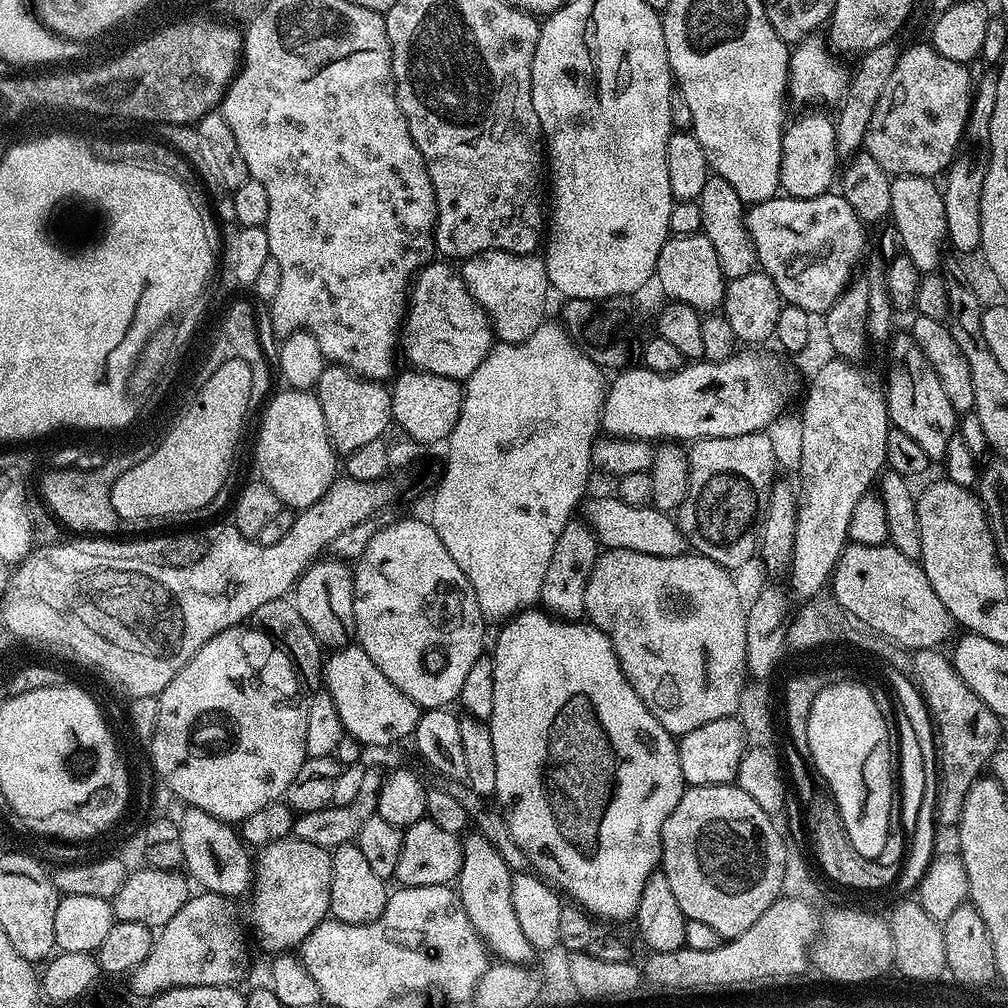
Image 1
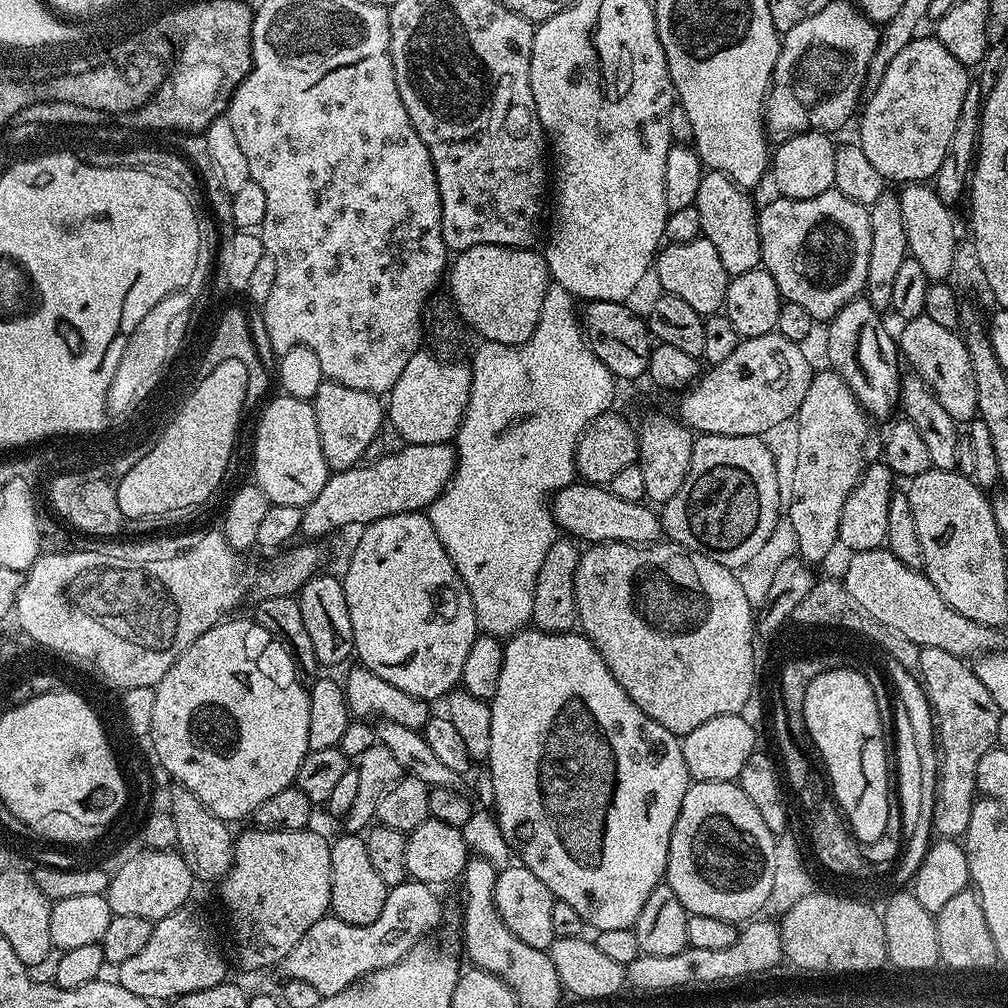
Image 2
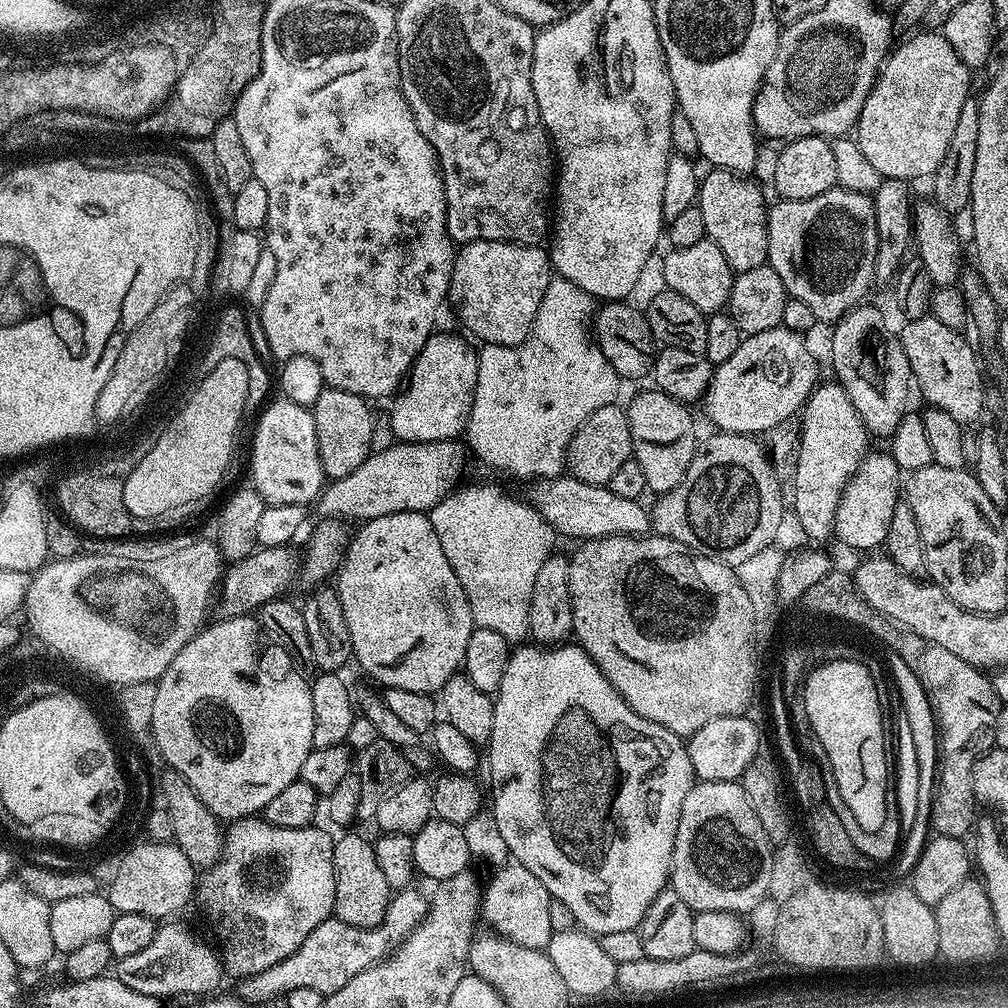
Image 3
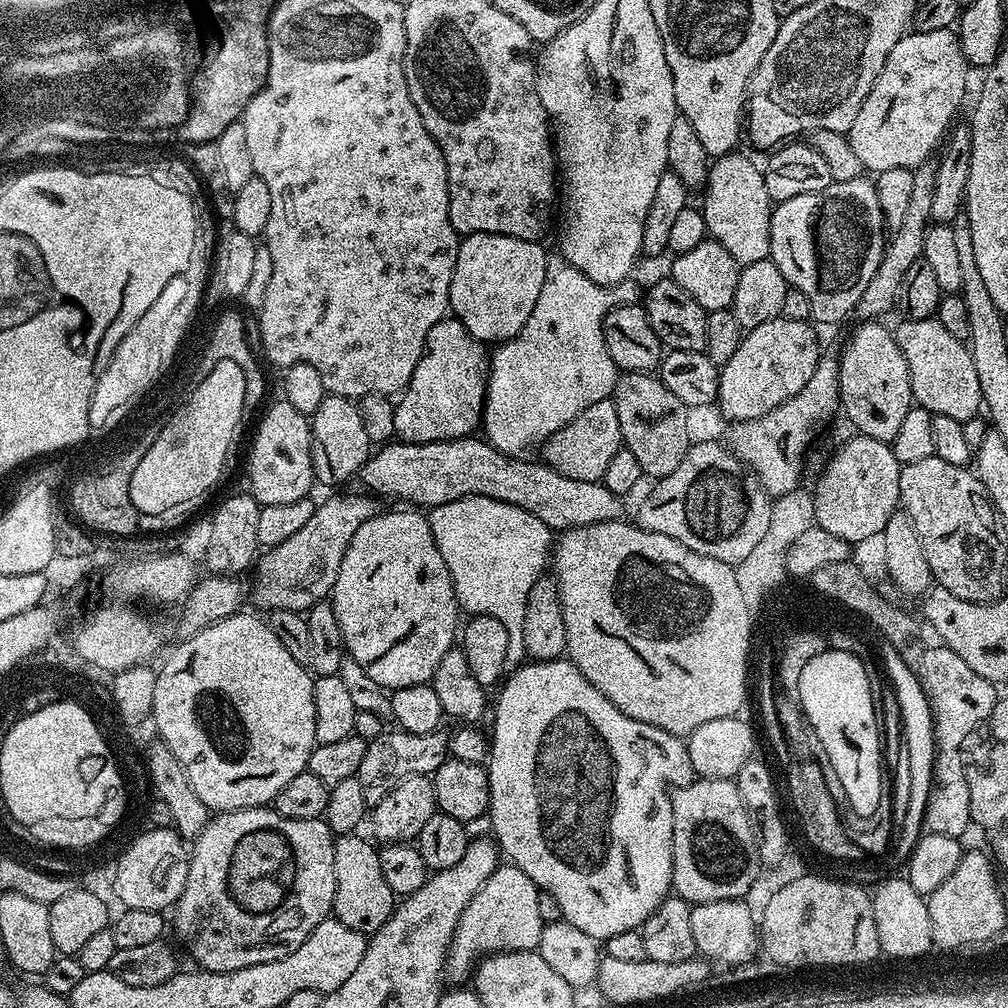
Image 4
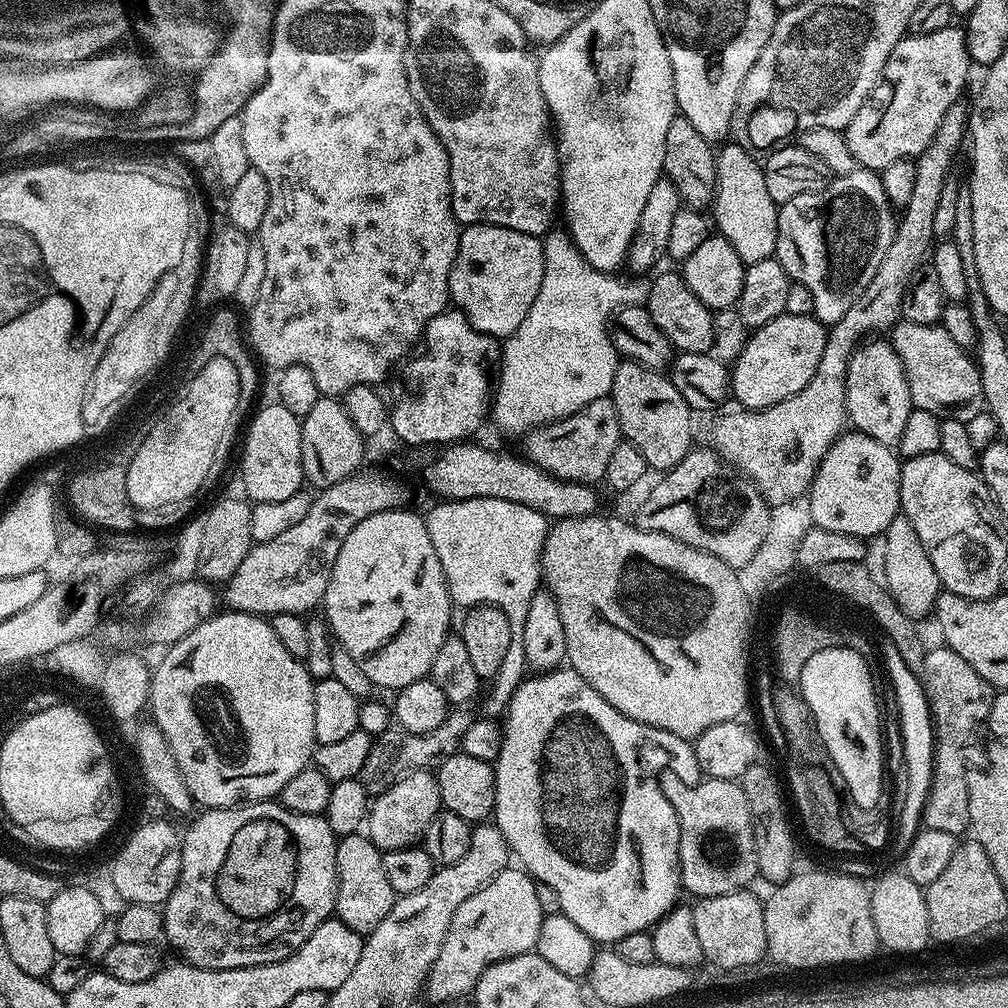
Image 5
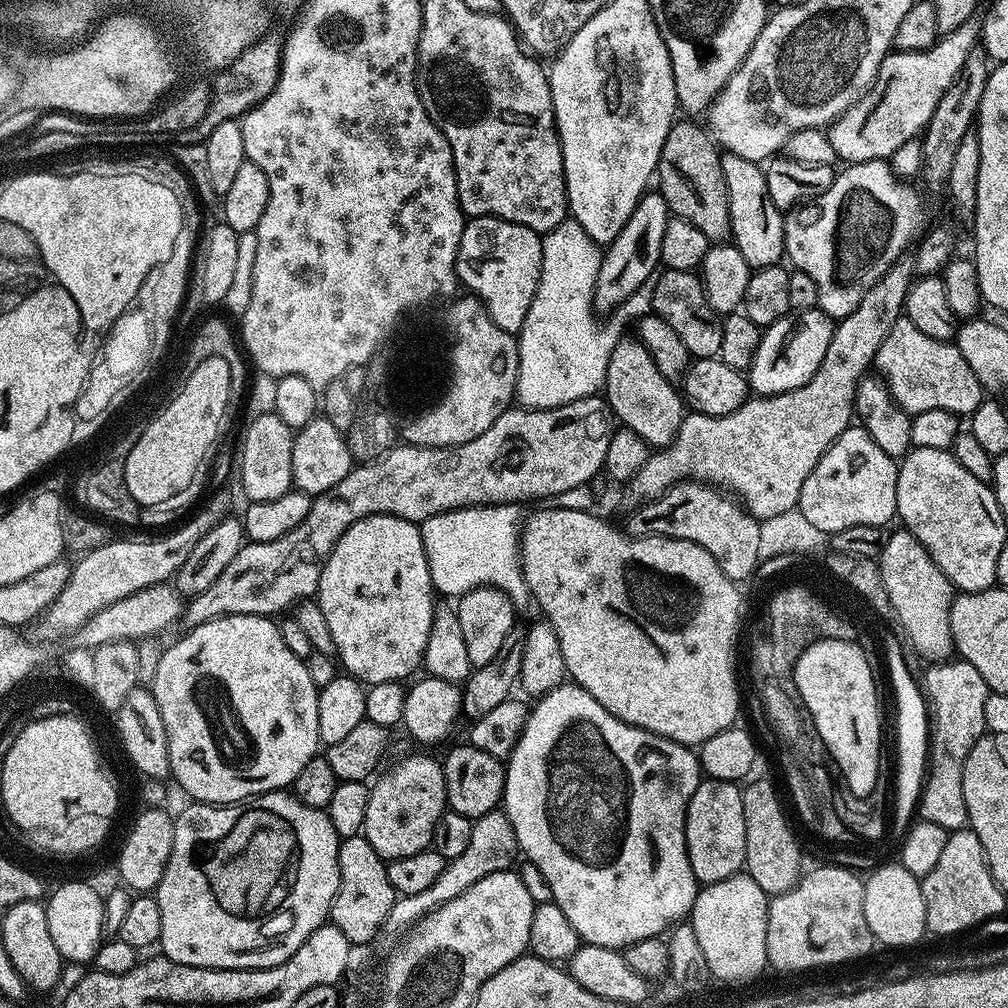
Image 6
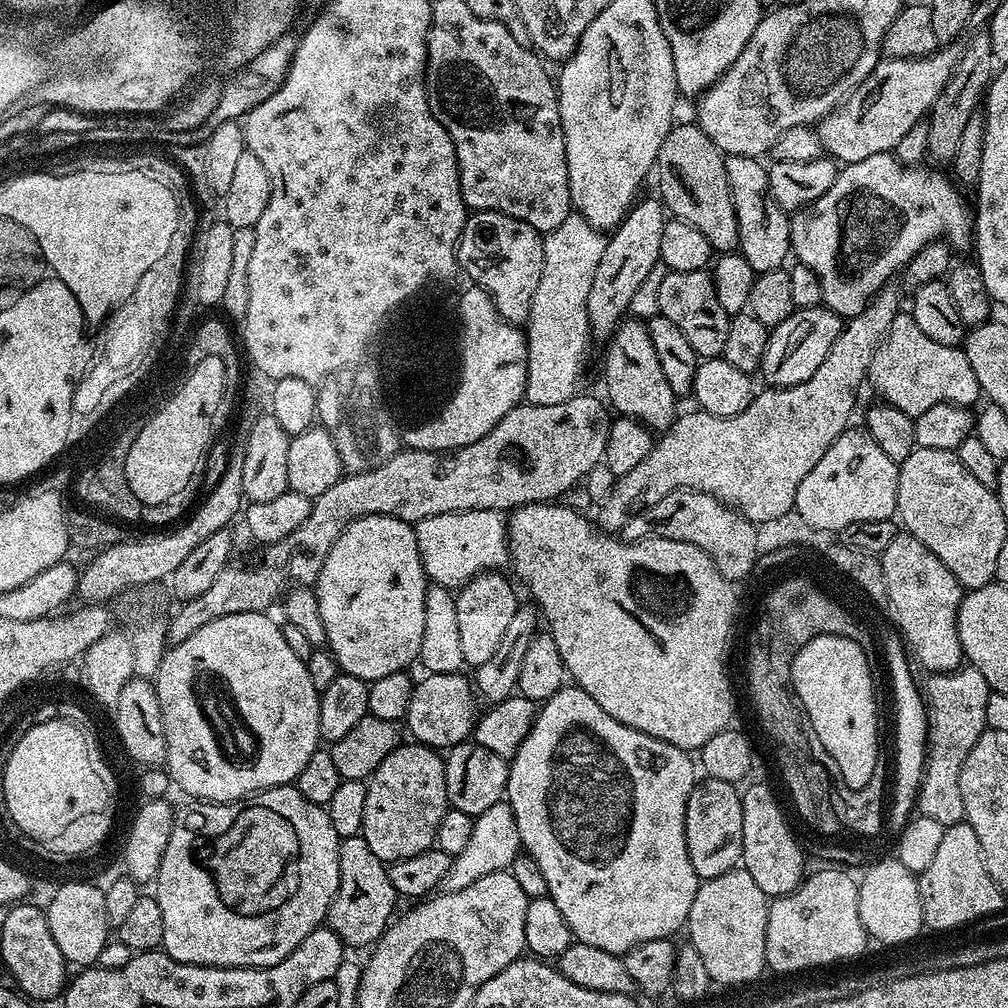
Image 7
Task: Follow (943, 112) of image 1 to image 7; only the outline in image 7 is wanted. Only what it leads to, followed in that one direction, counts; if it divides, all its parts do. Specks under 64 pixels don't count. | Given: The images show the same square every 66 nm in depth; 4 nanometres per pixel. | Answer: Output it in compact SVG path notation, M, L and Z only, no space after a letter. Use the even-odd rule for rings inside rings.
M940 46L931 54L919 58L881 59L876 69L857 86L856 91L819 121L821 149L841 165L862 162L862 158L870 158L870 154L892 152L898 146L898 142L906 138L910 128L931 113L933 102L938 98L938 94L942 94L959 60L960 48L956 46Z

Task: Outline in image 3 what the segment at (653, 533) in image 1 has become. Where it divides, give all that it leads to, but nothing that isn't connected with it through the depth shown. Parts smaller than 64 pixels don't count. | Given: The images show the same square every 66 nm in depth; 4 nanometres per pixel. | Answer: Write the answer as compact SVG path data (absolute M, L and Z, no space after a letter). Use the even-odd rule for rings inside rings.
M561 474L540 478L526 495L527 503L532 505L532 509L552 527L553 533L557 537L569 536L575 542L585 540L597 540L602 536L638 536L647 533L650 528L650 512L647 507L643 508L640 500L622 498L619 494L614 494L609 488L602 484L587 484L570 474Z

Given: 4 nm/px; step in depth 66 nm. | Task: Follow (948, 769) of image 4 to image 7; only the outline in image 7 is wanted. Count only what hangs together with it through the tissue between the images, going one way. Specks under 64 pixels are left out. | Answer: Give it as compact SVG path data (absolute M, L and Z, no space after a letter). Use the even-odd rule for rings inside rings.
M971 666L955 668L953 672L934 672L923 682L922 693L927 708L927 756L923 780L917 794L915 811L949 828L964 820L962 806L962 766L974 750L974 742L988 728L986 702L990 691L986 678Z

